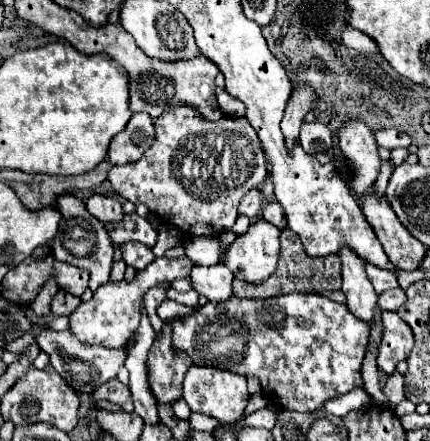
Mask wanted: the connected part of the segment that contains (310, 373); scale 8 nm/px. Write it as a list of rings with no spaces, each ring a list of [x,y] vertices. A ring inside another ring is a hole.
[[[286,294],[266,300],[232,296],[224,304],[208,302],[192,316],[184,316],[180,320],[174,318],[172,326],[172,340],[178,352],[188,352],[192,362],[198,366],[214,366],[242,376],[256,376],[262,384],[264,396],[284,410],[314,412],[328,400],[362,386],[360,366],[370,338],[370,324],[356,320],[344,304],[320,294]]]

